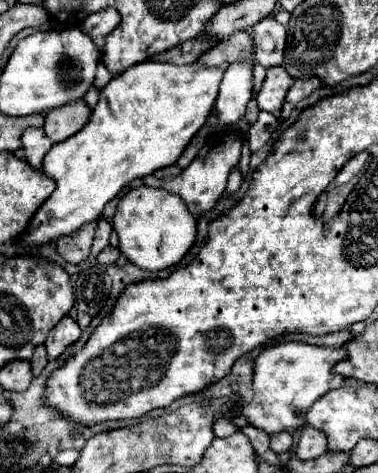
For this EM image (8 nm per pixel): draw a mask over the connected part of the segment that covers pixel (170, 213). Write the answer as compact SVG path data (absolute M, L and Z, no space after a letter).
M146 185L128 191L118 201L112 225L118 233L122 255L130 263L146 271L160 271L176 265L192 247L196 237L196 219L188 213L184 201L164 189L154 189Z

